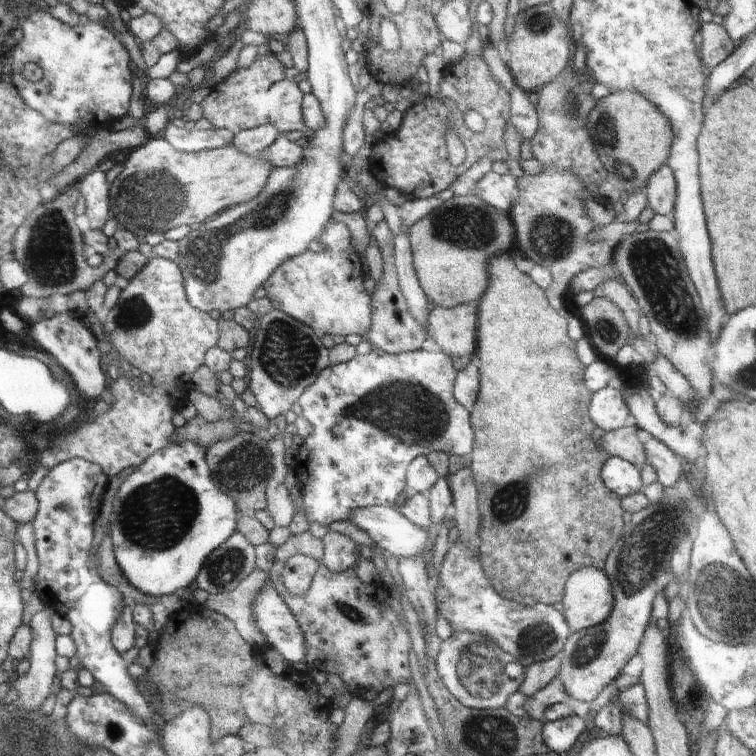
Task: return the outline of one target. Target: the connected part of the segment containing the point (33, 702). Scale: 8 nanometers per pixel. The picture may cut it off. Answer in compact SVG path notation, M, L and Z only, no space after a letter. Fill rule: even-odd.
M47 606L42 612L35 615L30 624L34 628L34 644L31 651L30 672L24 677L13 678L19 691L19 704L30 710L40 710L42 700L52 696L52 686L56 672L62 672L56 667L56 656L58 656L57 639L58 634L50 622Z

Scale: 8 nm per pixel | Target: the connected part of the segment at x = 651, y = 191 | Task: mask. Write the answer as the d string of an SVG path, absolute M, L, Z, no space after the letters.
M662 166L657 173L647 181L644 189L647 206L655 214L670 215L674 212L674 200L676 200L676 180L668 166Z

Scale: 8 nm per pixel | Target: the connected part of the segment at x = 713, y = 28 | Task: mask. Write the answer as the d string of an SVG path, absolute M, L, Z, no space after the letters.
M718 20L702 24L702 38L702 44L699 46L702 62L710 69L721 65L736 49L737 43L730 39Z

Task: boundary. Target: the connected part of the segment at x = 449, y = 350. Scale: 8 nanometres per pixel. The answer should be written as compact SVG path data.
M437 306L427 318L430 346L450 357L470 356L476 344L476 306Z

